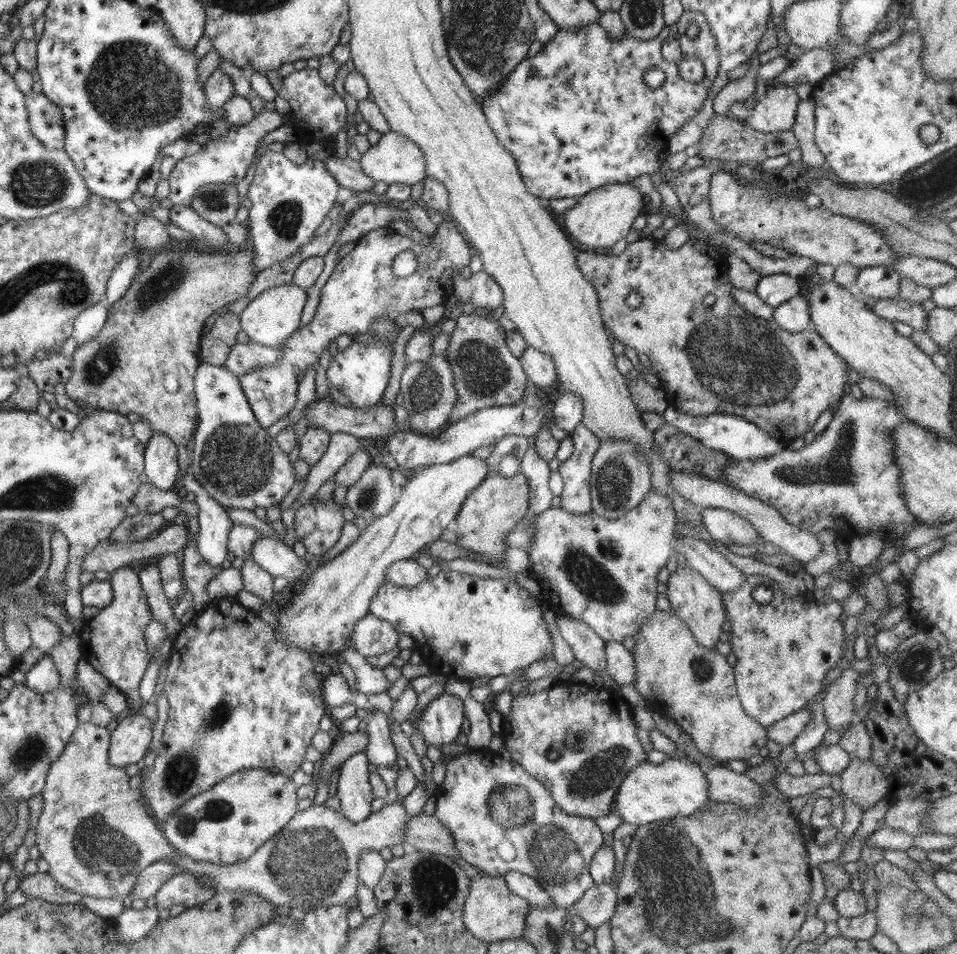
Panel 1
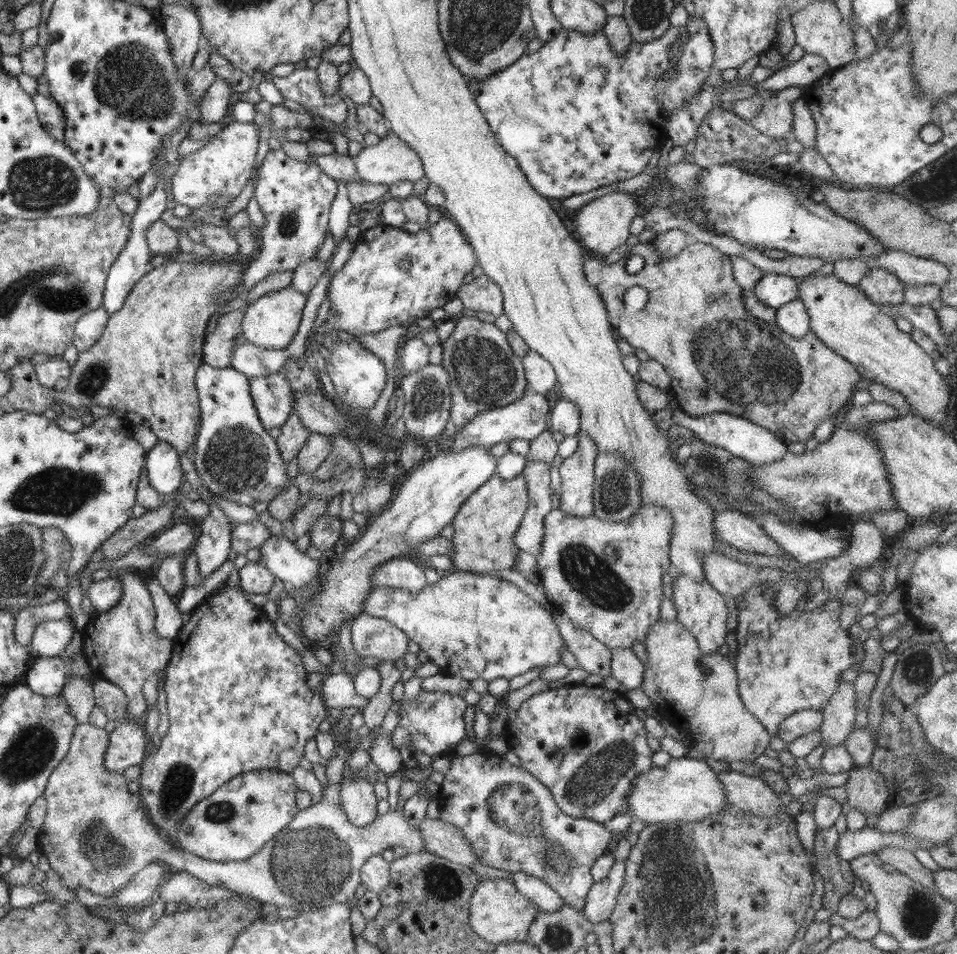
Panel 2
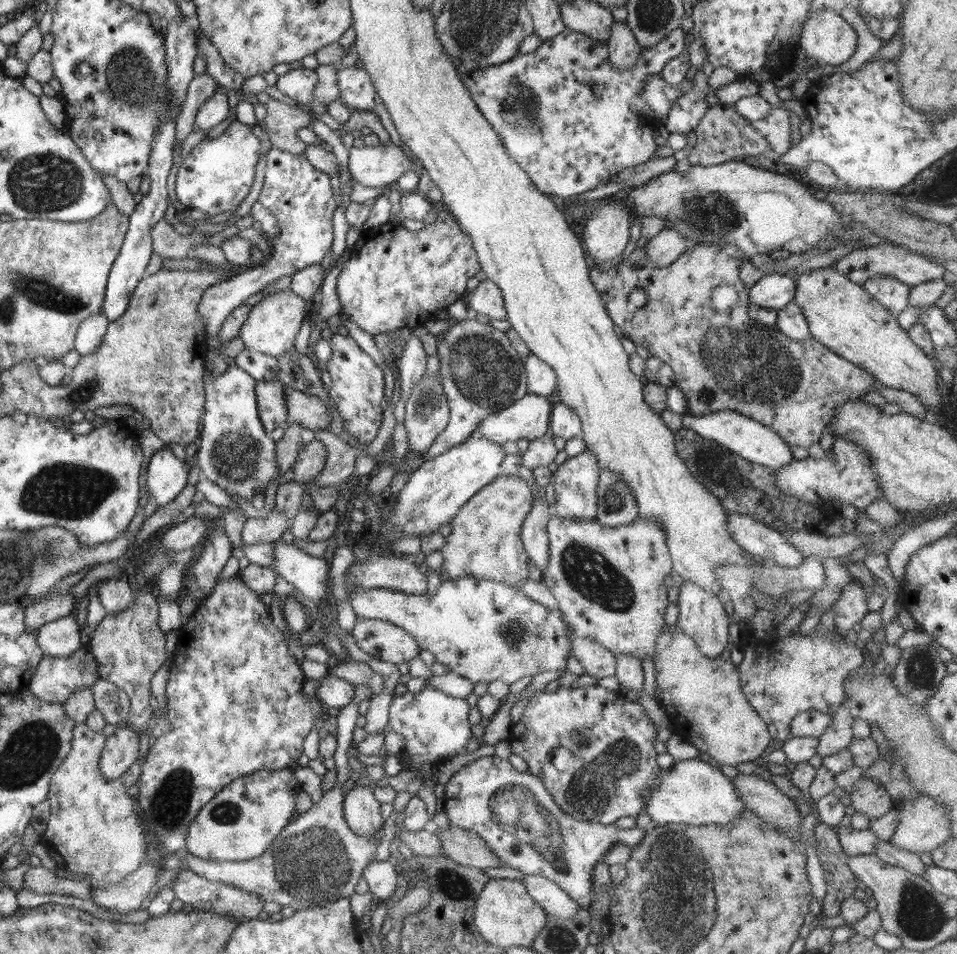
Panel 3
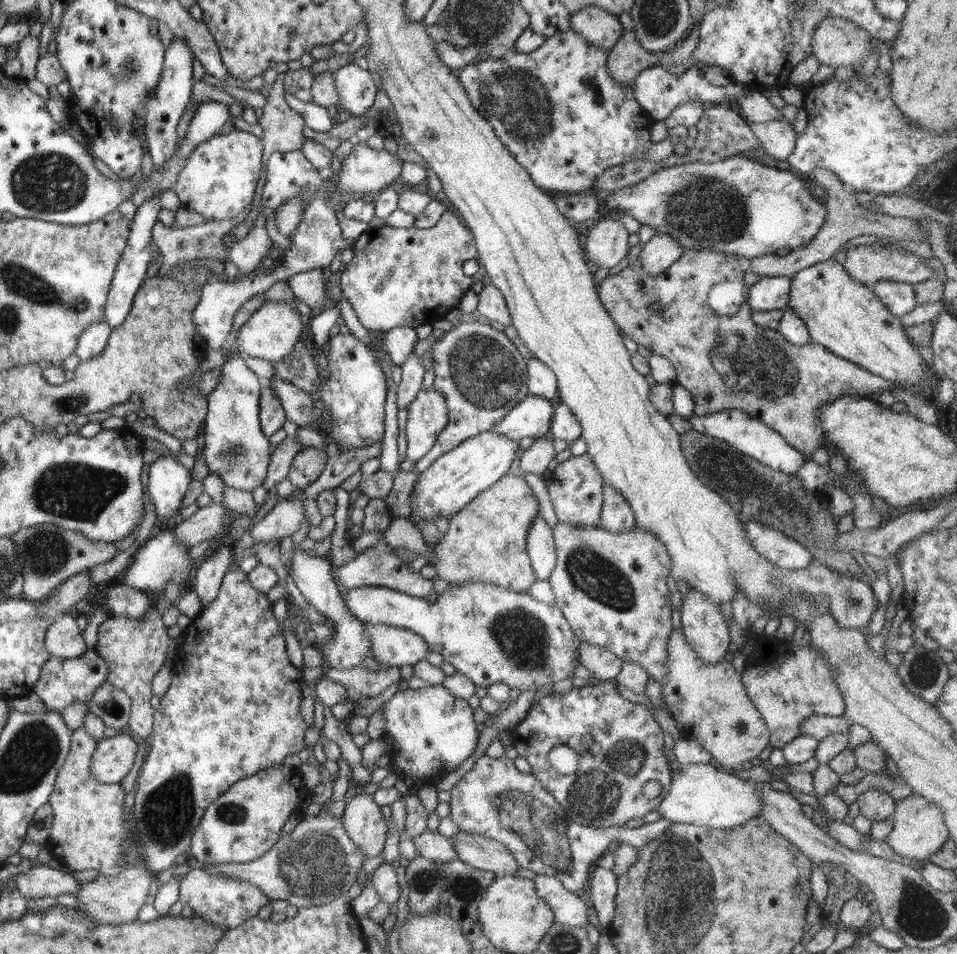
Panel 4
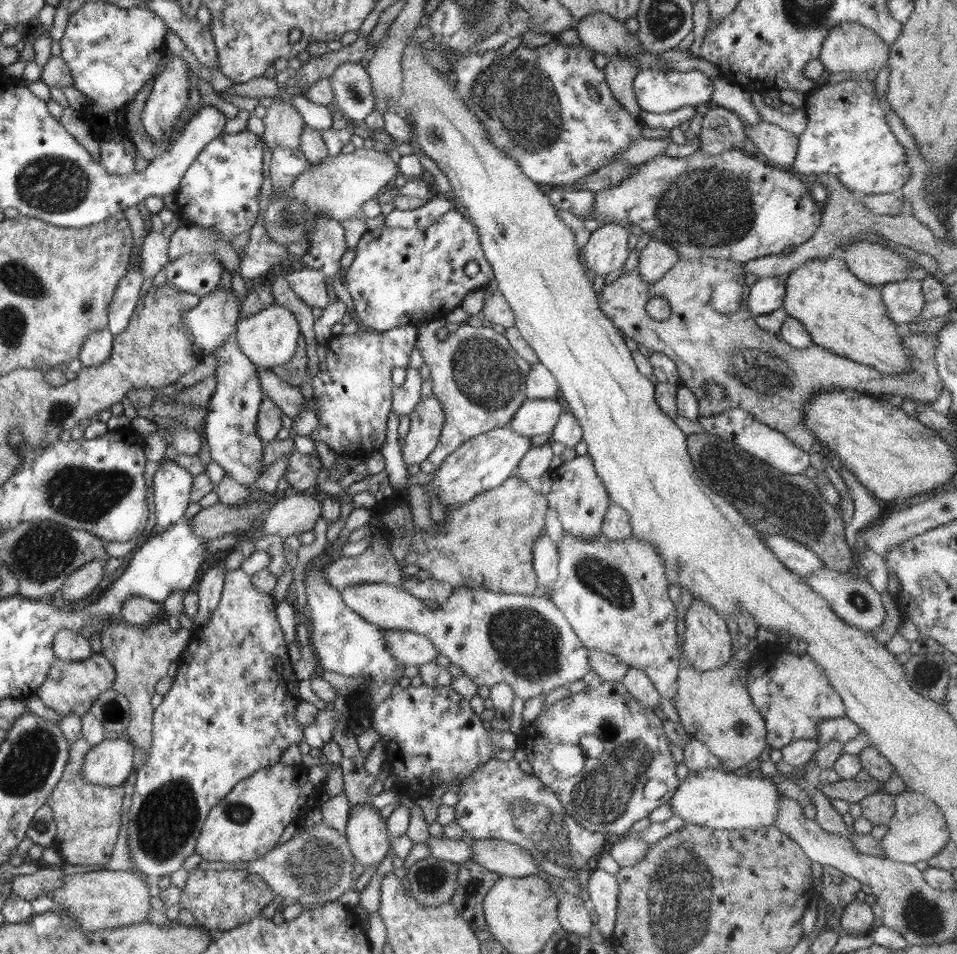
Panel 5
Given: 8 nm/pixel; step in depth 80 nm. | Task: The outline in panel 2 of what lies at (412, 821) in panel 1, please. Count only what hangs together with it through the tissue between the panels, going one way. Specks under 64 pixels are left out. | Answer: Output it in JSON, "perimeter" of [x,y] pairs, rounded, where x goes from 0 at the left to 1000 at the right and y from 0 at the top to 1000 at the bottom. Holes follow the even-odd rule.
{"perimeter":[[[445,856],[436,869],[439,871],[443,889],[448,894],[483,908],[499,906],[502,899],[492,883],[489,883],[482,870],[473,864]]]}

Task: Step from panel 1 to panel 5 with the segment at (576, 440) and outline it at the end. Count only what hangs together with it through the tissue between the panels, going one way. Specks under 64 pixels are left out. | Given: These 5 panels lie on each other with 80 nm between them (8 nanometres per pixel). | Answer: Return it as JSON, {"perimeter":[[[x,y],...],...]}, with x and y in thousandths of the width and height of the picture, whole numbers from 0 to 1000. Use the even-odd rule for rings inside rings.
{"perimeter":[[[615,475],[602,477],[597,482],[588,484],[580,492],[575,492],[577,513],[572,519],[574,532],[582,538],[582,543],[594,562],[608,565],[619,565],[629,562],[631,541],[635,539],[637,522],[633,512],[624,498]]]}

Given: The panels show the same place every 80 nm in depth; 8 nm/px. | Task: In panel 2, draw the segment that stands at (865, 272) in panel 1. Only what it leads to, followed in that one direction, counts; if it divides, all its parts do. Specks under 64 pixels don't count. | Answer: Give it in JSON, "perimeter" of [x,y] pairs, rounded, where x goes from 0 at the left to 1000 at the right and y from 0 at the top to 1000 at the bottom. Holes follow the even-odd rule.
{"perimeter":[[[909,282],[899,292],[896,300],[903,305],[903,309],[907,313],[915,319],[937,320],[945,318],[946,297],[928,282]]]}

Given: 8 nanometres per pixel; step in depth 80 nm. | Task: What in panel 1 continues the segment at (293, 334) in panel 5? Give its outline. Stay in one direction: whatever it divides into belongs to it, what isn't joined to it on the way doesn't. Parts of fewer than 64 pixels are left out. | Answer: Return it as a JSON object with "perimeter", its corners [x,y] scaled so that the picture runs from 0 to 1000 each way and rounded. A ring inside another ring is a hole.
{"perimeter":[[[306,297],[280,302],[280,304],[276,304],[274,308],[270,308],[268,312],[263,313],[250,330],[252,346],[257,348],[263,358],[295,365],[299,355],[302,355],[313,344],[315,331],[320,316],[321,305]]]}

